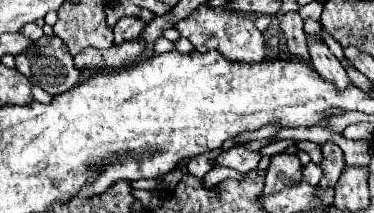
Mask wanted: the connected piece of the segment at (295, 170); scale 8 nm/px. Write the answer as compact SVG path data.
M291 153L273 155L271 163L269 163L265 193L277 193L285 185L293 185L293 183L301 181L301 177L303 177L301 171L303 171L303 165L299 163L299 159L295 155L291 155Z

